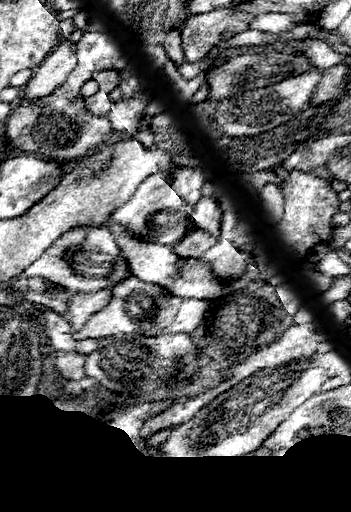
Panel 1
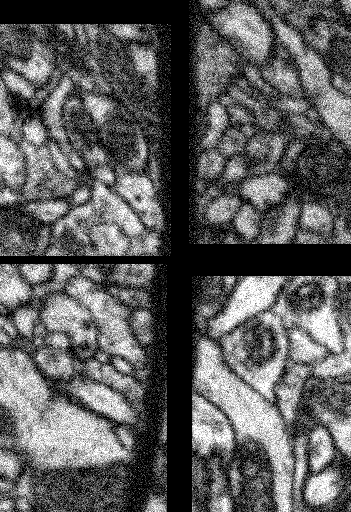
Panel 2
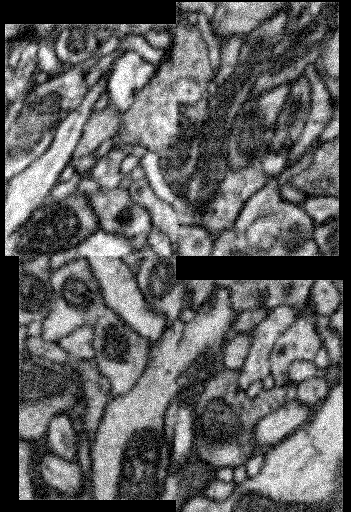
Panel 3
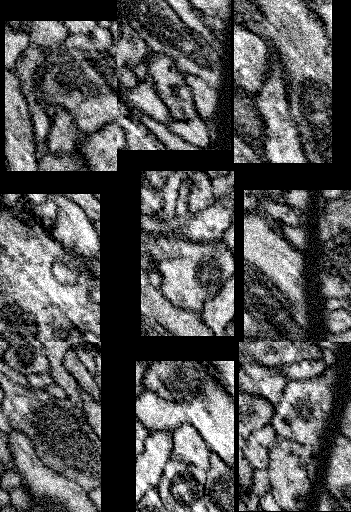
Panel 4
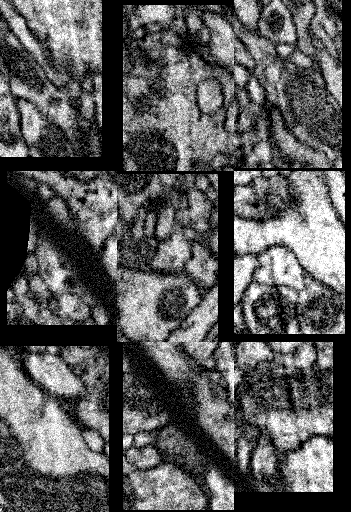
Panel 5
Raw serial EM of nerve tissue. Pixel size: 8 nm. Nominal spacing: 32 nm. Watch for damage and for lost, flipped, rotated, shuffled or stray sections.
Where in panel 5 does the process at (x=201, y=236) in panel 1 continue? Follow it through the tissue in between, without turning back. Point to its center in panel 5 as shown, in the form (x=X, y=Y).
(x=202, y=267)

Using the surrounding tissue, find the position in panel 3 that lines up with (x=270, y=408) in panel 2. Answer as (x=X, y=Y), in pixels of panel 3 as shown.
(x=117, y=403)

